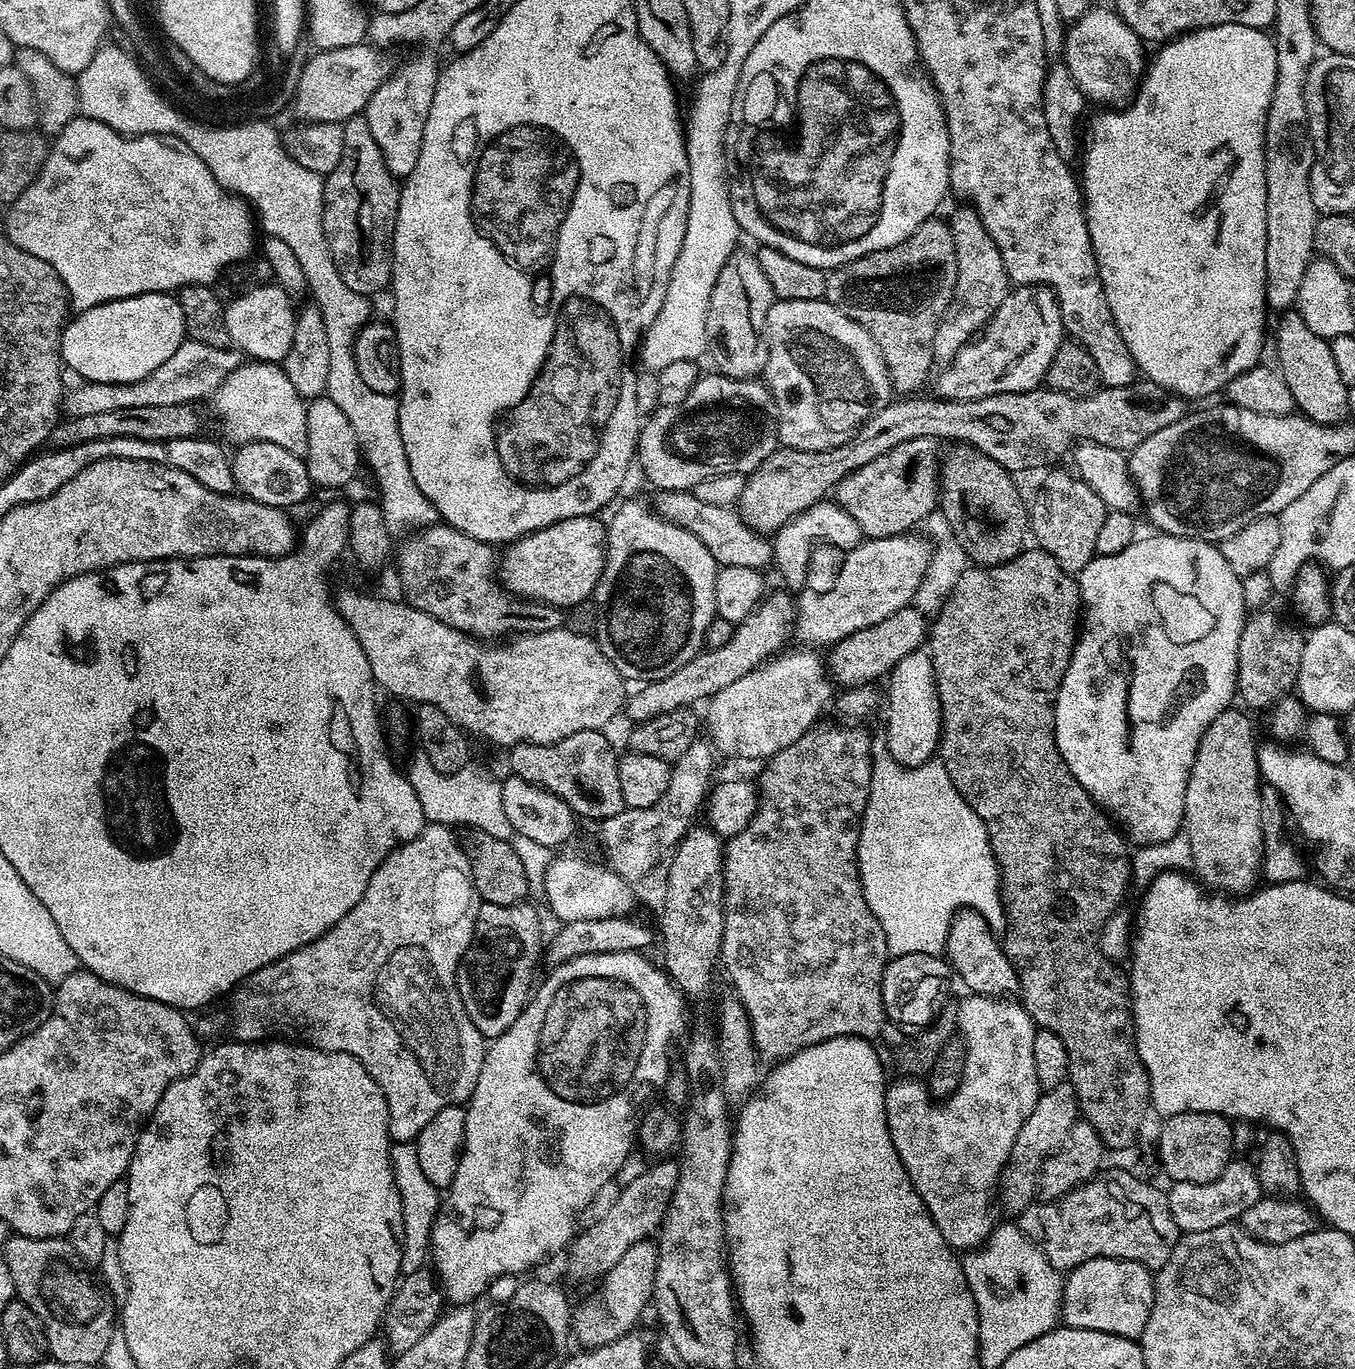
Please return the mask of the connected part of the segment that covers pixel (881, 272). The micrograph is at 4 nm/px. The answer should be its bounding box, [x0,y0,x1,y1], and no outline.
[825,218,956,394]

